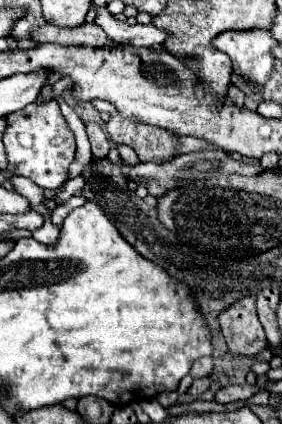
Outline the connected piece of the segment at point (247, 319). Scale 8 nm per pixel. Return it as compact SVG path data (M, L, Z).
M246 295L234 301L218 315L218 321L230 351L242 353L242 355L256 355L264 351L266 335L256 315L254 295Z

